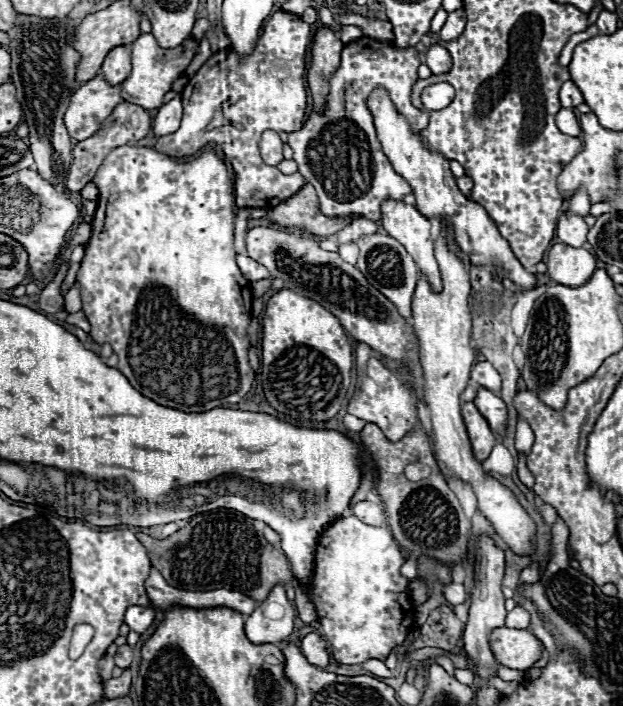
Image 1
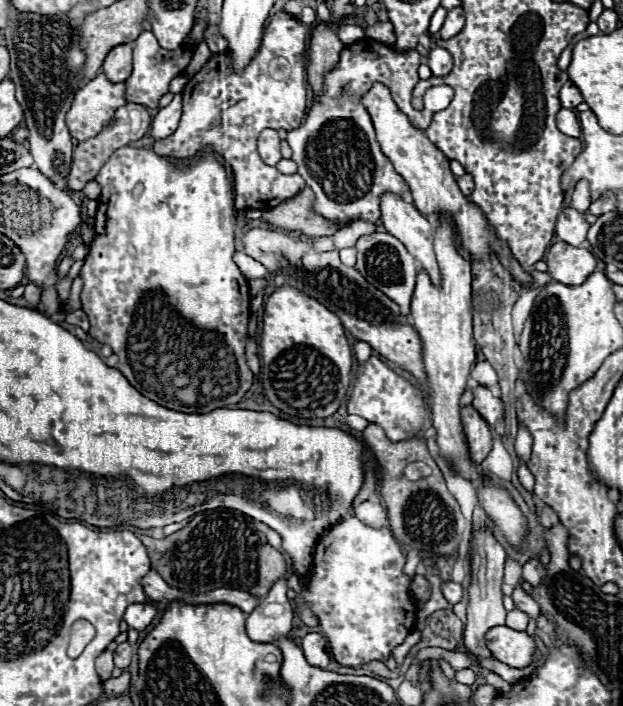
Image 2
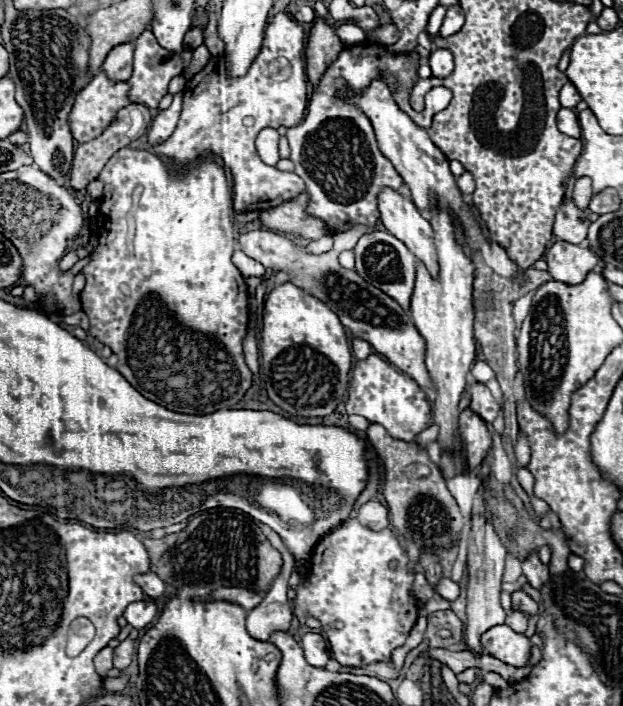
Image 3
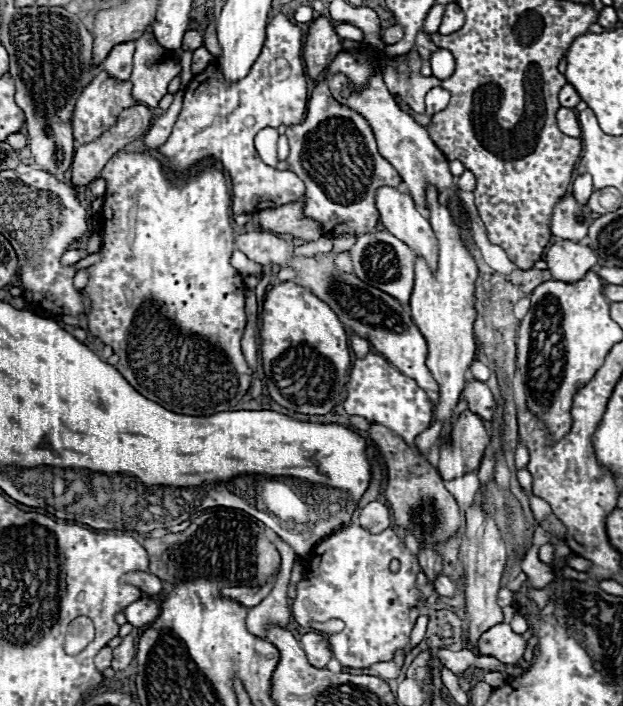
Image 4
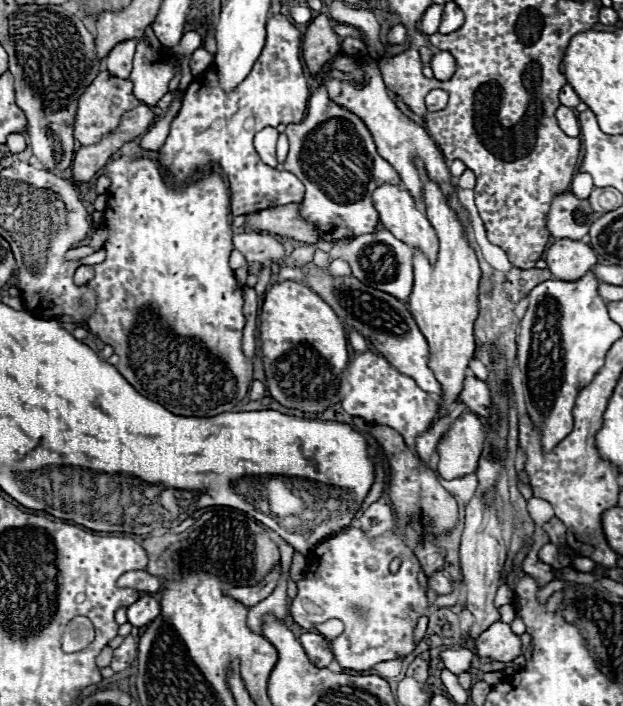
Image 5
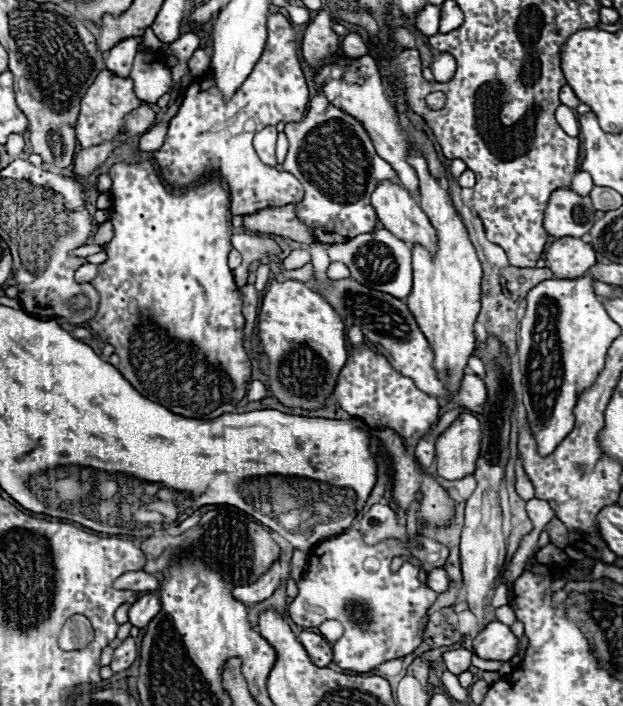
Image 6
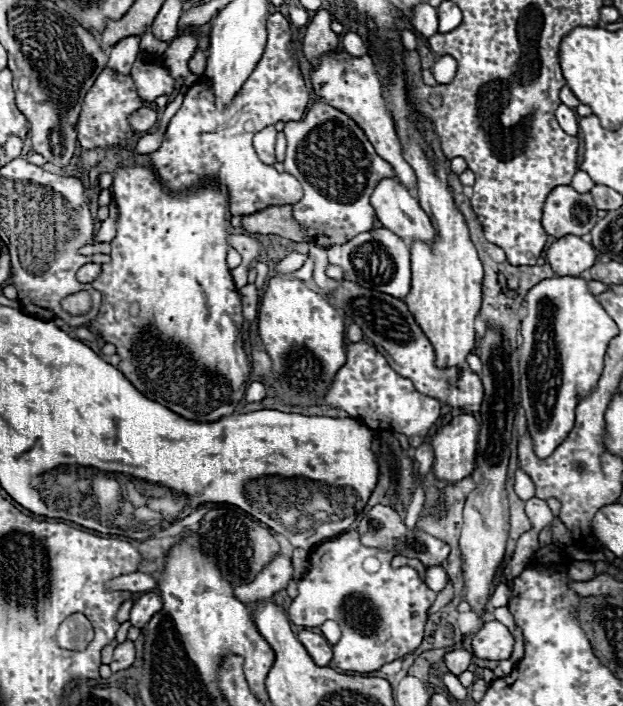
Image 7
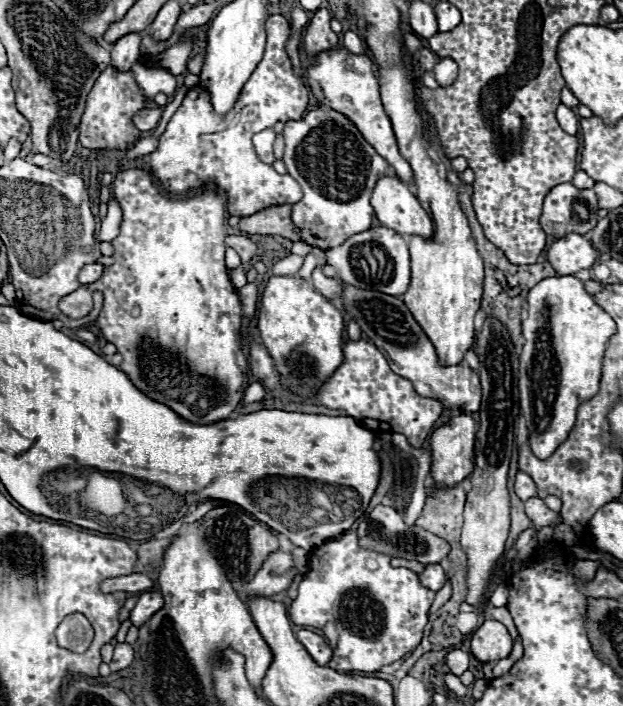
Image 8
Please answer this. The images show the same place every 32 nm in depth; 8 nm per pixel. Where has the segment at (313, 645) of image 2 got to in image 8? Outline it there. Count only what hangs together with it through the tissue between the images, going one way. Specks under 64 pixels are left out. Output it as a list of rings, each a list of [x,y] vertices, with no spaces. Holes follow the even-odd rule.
[[[300,630],[296,632],[296,638],[304,644],[304,648],[308,650],[308,654],[320,664],[320,666],[326,666],[332,658],[332,648],[328,646],[328,642],[320,636],[320,634],[314,634],[310,630]]]

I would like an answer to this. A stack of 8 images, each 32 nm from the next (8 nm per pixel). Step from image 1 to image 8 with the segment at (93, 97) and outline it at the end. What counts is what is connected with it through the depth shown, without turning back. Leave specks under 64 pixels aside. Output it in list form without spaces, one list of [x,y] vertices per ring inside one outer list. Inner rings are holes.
[[[108,66],[92,86],[88,100],[86,100],[86,110],[80,120],[80,144],[94,150],[128,150],[136,140],[140,140],[142,132],[134,126],[132,118],[138,110],[146,108],[148,100],[142,94],[142,88],[134,82],[132,70],[120,72],[114,66]]]

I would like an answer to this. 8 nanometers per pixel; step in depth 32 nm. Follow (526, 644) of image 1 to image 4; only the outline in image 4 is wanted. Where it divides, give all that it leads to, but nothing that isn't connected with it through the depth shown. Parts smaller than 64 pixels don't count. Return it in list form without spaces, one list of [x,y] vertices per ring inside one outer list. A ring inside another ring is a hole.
[[[498,624],[486,630],[478,638],[480,656],[492,656],[504,664],[518,664],[524,656],[526,642],[520,634],[514,634],[508,624]]]

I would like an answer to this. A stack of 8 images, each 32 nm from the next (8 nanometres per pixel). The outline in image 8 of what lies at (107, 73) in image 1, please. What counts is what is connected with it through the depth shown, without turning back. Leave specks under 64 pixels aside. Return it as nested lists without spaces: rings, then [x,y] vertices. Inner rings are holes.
[[[132,32],[122,36],[112,46],[112,66],[118,70],[130,70],[132,64],[140,58],[140,44],[146,32]]]

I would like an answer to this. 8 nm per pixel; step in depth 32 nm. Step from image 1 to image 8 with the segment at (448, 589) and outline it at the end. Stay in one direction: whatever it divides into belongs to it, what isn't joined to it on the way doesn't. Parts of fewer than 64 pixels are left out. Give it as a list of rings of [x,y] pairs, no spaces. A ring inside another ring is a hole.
[[[430,564],[430,566],[426,566],[424,572],[422,572],[418,578],[420,578],[420,584],[422,584],[422,586],[426,586],[428,590],[434,590],[434,592],[440,590],[440,588],[444,586],[444,582],[446,582],[444,570],[442,570],[440,564]]]

